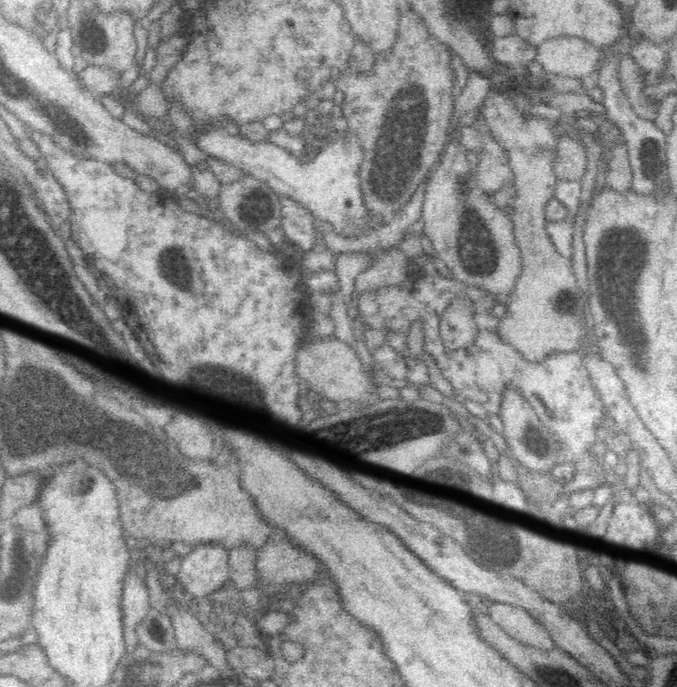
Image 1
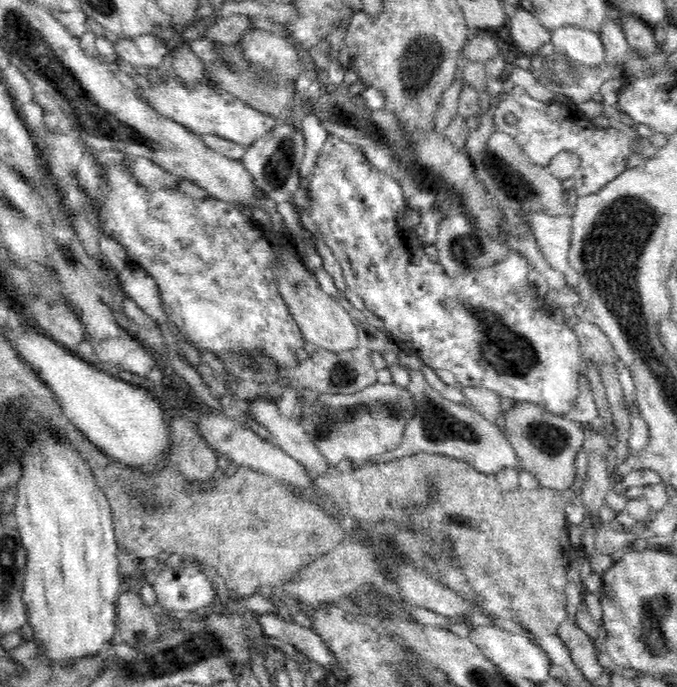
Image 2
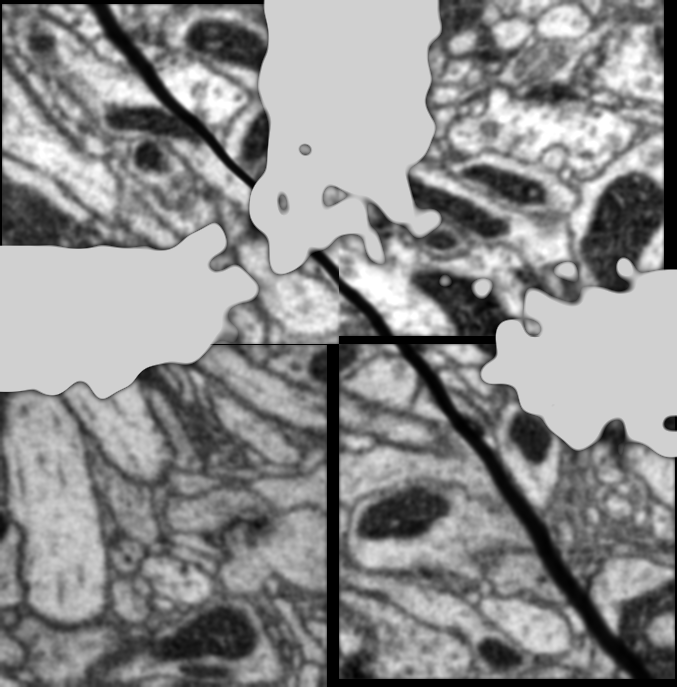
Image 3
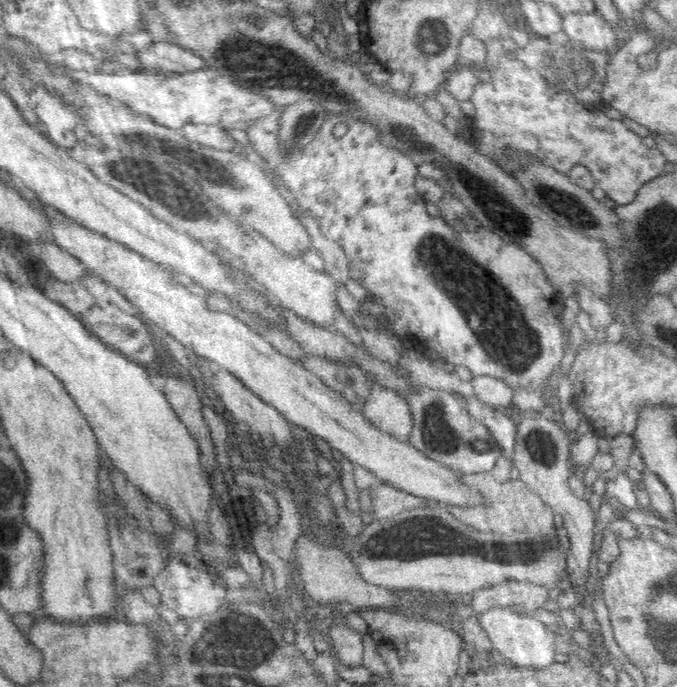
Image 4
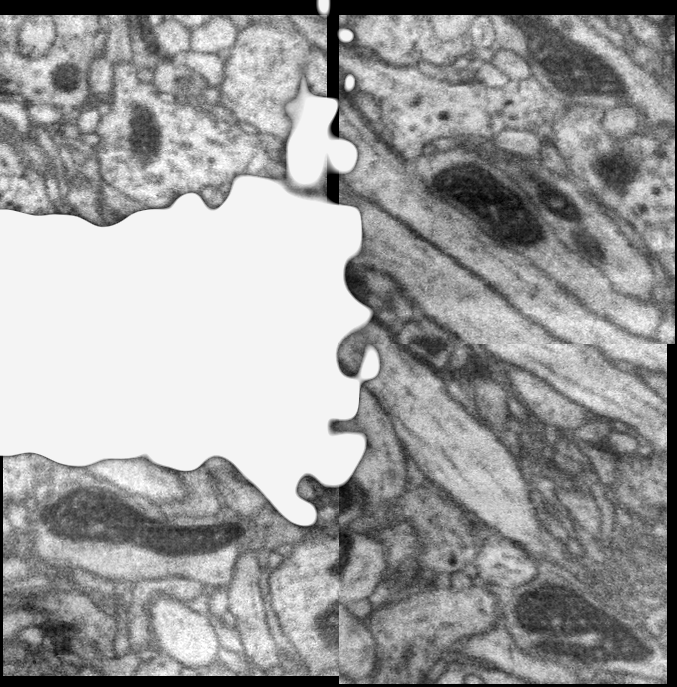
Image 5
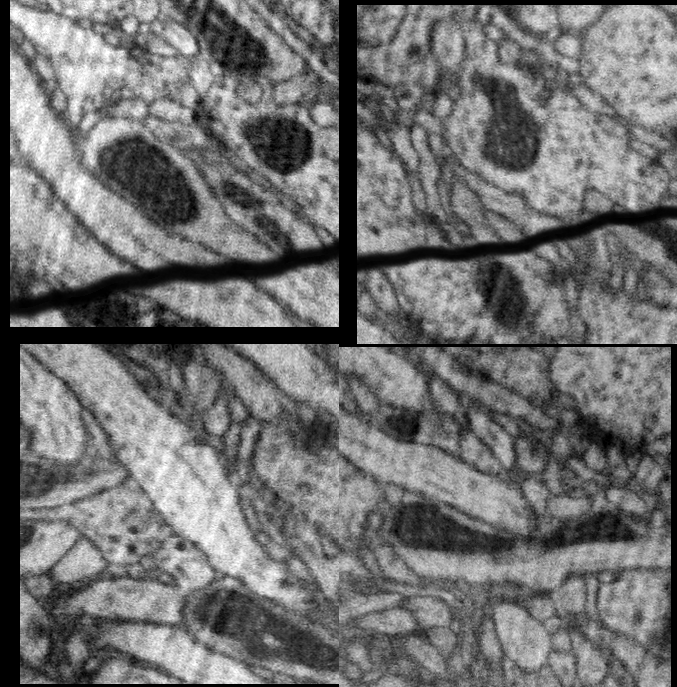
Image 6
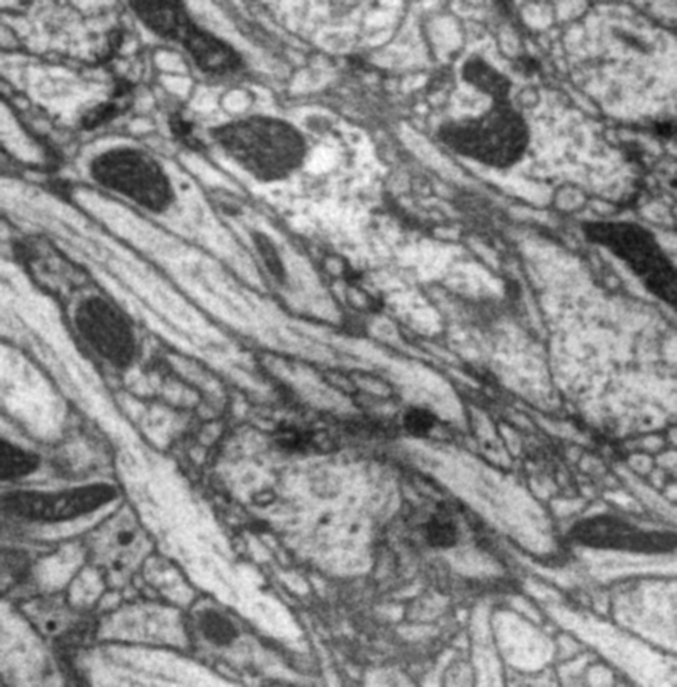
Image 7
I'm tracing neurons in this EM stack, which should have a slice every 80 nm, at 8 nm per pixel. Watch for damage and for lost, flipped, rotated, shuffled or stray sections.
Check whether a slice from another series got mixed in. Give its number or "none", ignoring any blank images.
none

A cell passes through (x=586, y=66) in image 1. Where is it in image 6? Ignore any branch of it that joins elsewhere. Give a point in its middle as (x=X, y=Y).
(x=581, y=11)

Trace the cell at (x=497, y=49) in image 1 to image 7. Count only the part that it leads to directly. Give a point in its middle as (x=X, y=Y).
(x=539, y=16)

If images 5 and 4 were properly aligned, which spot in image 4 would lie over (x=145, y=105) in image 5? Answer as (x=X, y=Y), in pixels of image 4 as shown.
(x=514, y=75)

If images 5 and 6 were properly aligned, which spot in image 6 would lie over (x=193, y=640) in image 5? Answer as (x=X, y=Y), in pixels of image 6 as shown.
(x=529, y=645)

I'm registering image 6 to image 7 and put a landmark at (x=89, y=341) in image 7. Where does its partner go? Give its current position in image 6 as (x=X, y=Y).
(x=76, y=315)

